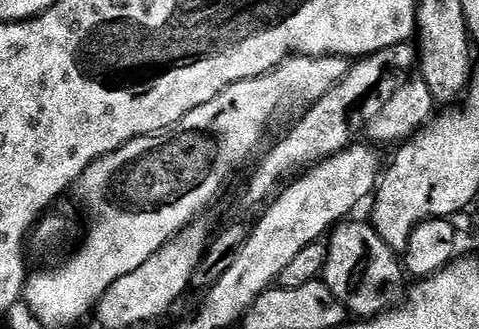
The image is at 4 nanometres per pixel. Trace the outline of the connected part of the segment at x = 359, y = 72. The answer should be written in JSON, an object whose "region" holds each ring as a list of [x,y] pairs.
{"region":[[[400,42],[391,48],[383,48],[379,52],[356,59],[346,69],[345,75],[324,94],[318,102],[308,107],[309,111],[266,152],[260,155],[261,163],[249,180],[249,187],[241,194],[241,210],[245,214],[256,215],[265,209],[279,191],[290,180],[296,179],[302,172],[314,167],[318,162],[335,156],[340,150],[354,145],[353,126],[349,117],[353,109],[376,88],[384,76],[385,70],[409,70],[418,65],[419,54],[412,50],[409,42]]]}

